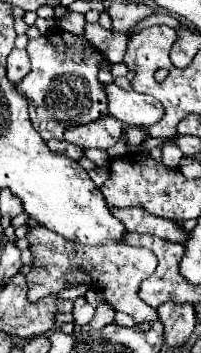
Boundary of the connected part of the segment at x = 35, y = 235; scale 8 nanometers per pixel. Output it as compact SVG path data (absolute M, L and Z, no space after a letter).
M31 228L31 232L27 234L27 240L31 242L31 252L35 256L35 262L33 262L35 268L27 274L27 286L29 286L27 296L31 302L37 302L49 294L57 294L59 290L71 284L87 282L99 288L105 294L105 300L117 312L125 312L133 316L137 324L143 324L149 318L155 320L155 310L151 310L151 306L147 306L137 296L139 284L153 274L157 264L155 254L149 254L149 250L133 248L129 244L107 244L107 246L73 244L47 228Z

